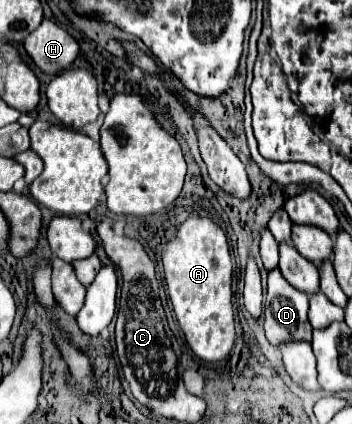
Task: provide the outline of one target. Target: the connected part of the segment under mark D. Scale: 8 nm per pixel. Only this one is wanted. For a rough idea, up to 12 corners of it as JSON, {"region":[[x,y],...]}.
{"region":[[275,267],[267,277],[265,333],[311,341],[309,297]]}

